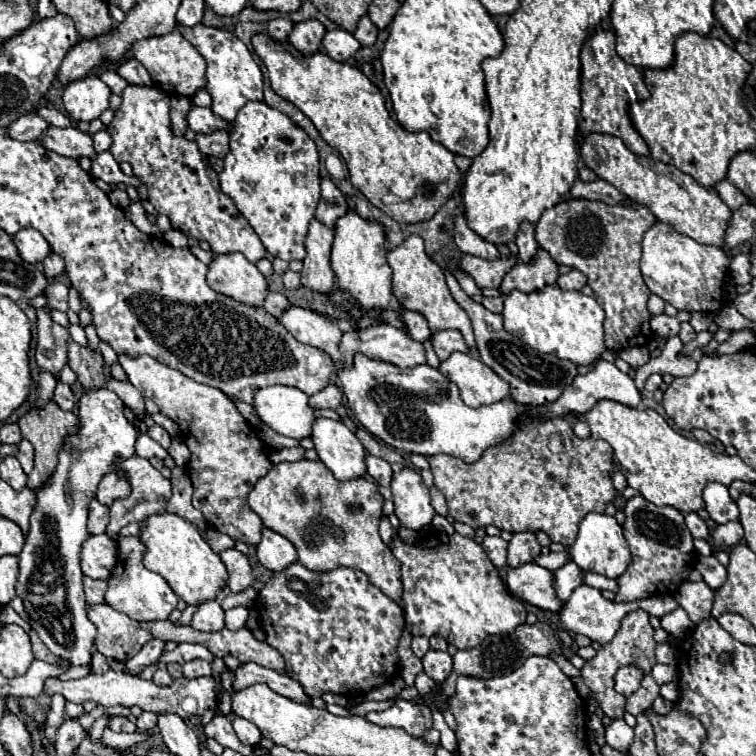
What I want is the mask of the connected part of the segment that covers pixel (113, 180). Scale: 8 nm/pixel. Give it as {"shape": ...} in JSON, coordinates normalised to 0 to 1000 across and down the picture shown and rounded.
{"shape":[[[138,200],[138,202],[127,205],[127,210],[122,210],[119,231],[127,234],[127,237],[140,239],[146,245],[153,245],[153,242],[164,242],[167,239],[167,231],[159,226],[159,221],[156,221],[156,216],[148,208],[146,200]]]}

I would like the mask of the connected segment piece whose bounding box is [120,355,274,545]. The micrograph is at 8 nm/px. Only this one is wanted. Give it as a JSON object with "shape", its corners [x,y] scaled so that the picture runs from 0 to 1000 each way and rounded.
{"shape":[[[159,470],[159,483],[188,525],[204,528],[212,546],[235,560],[238,578],[254,599],[246,615],[249,631],[257,642],[254,668],[267,676],[272,692],[286,702],[325,721],[341,721],[349,692],[328,671],[328,652],[339,636],[362,618],[362,612],[357,610],[352,586],[341,575],[336,578],[336,567],[317,549],[310,530],[304,530],[294,517],[259,507],[198,470],[180,475]]]}

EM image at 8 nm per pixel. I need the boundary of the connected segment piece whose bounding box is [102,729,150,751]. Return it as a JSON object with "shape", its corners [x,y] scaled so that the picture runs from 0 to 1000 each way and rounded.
{"shape":[[[138,964],[135,978],[138,978],[138,983],[143,988],[151,988],[156,993],[167,993],[169,988],[175,988],[175,985],[180,985],[185,980],[198,980],[198,972],[196,970],[175,970],[175,972],[169,972],[169,970],[151,970],[146,964]]]}

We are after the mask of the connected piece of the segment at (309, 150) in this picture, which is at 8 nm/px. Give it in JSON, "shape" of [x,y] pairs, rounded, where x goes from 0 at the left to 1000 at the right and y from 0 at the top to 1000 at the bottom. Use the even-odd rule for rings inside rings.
{"shape":[[[325,136],[304,176],[304,202],[296,210],[291,247],[331,292],[352,329],[376,345],[402,343],[402,316],[423,263],[423,213],[415,187],[376,149],[352,136]]]}

